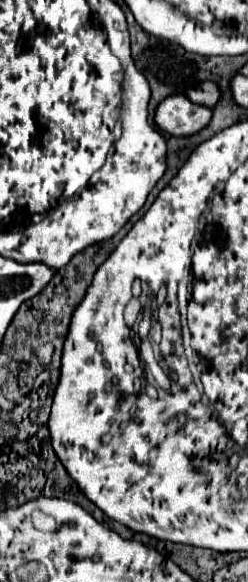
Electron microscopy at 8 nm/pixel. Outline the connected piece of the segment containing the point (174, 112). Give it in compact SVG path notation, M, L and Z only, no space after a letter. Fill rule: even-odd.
M175 94L165 98L155 114L155 122L161 130L173 136L191 136L209 126L213 118L211 108L191 102L185 94Z

